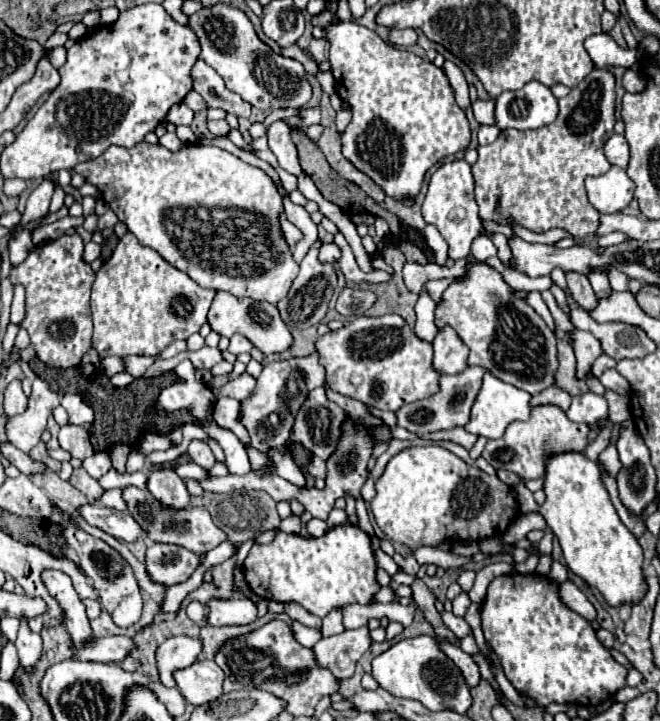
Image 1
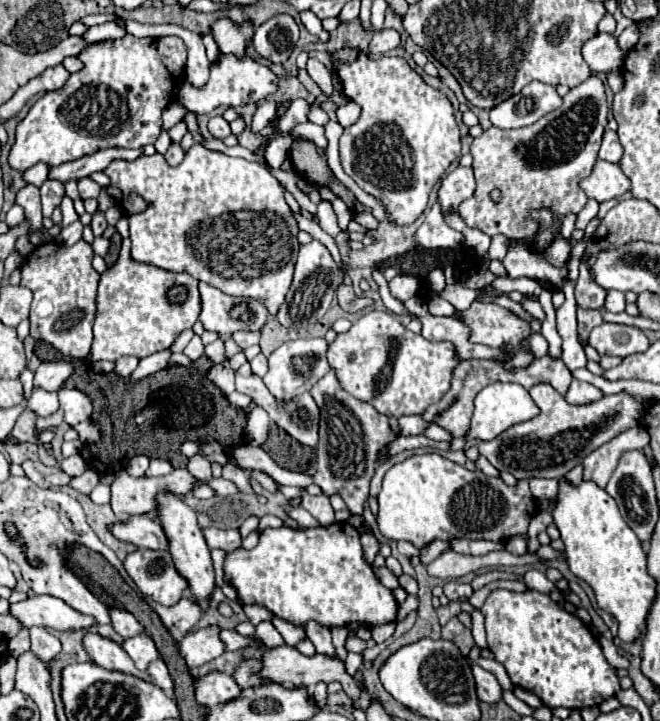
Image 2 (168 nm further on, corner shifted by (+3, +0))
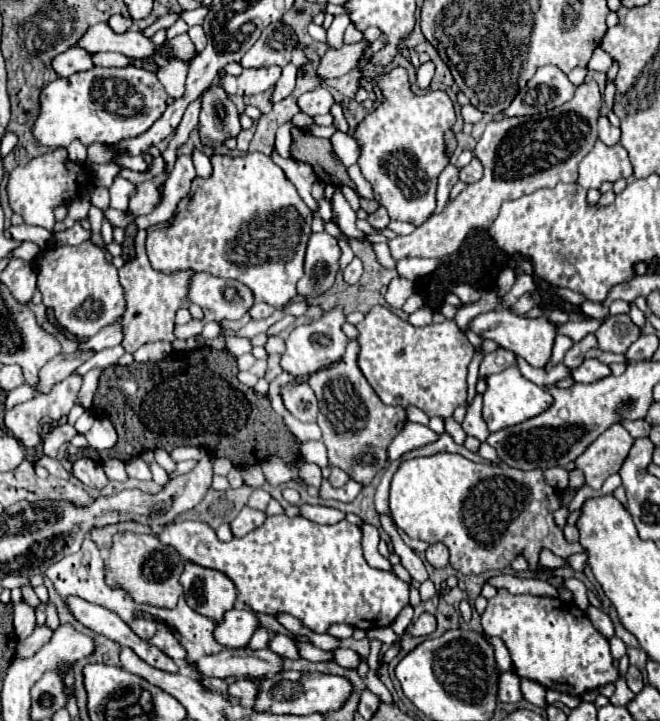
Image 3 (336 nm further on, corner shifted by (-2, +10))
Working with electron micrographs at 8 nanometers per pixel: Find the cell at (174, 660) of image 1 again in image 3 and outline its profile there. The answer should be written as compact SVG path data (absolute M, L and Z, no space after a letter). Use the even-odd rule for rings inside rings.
M229 610L221 624L215 624L215 638L227 648L243 648L259 628L259 620L251 610Z

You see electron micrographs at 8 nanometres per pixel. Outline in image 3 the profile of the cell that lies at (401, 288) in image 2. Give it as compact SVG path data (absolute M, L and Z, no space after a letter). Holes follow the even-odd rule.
M399 276L399 278L391 280L387 294L385 294L385 300L391 308L401 308L411 294L413 294L413 282Z

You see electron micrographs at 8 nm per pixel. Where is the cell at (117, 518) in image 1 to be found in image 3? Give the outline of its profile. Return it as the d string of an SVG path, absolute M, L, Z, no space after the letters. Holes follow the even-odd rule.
M281 514L267 518L263 526L243 538L233 538L231 542L221 542L215 536L215 530L205 522L175 522L163 526L157 536L163 544L173 546L185 562L227 574L239 590L239 602L249 606L253 612L269 616L277 616L279 612L291 614L301 620L305 628L317 634L325 634L331 624L349 624L363 630L391 626L397 614L409 606L409 584L387 570L377 570L367 564L361 550L361 528L347 520L333 526L321 526L303 516L289 518Z

